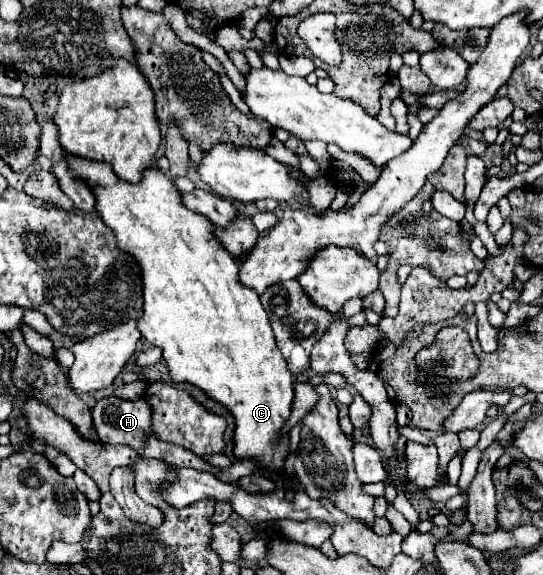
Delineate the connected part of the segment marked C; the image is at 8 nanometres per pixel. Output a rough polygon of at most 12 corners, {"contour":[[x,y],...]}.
{"contour":[[66,155],[144,281],[174,383],[286,475],[294,375],[212,223],[150,167]]}

